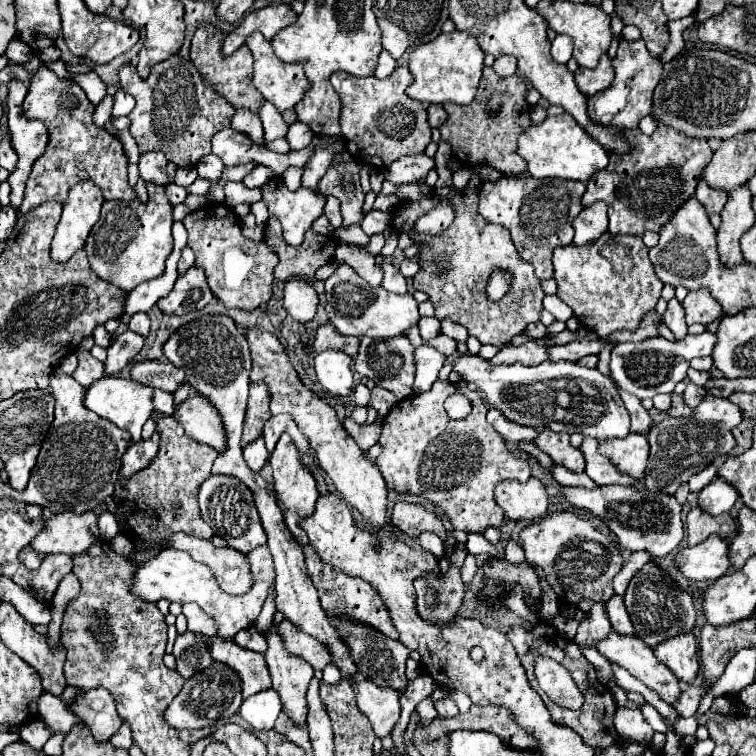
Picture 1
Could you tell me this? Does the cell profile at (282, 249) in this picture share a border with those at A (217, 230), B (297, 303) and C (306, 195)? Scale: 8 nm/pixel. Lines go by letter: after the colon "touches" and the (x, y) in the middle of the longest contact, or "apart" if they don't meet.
A: touches (276, 255)
B: touches (295, 277)
C: touches (282, 232)

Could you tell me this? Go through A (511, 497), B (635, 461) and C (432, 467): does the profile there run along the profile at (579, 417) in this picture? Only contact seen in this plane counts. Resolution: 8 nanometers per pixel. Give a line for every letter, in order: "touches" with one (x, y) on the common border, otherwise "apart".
A: apart
B: touches (615, 437)
C: touches (483, 398)

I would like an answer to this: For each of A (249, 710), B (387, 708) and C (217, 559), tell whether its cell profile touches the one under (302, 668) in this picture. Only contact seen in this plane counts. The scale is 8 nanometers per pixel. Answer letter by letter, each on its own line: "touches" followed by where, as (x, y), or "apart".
A: touches (279, 696)
B: apart
C: apart

